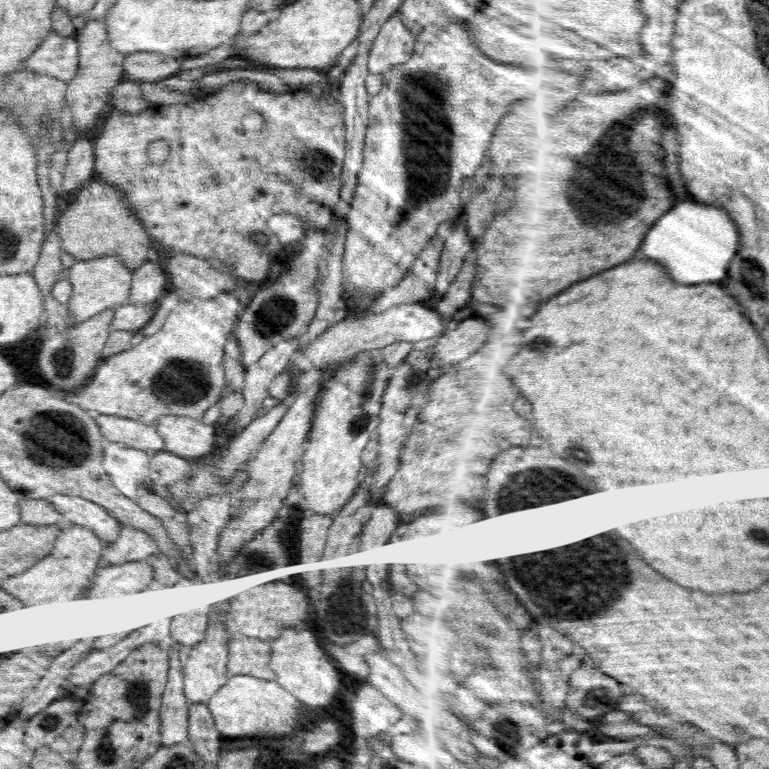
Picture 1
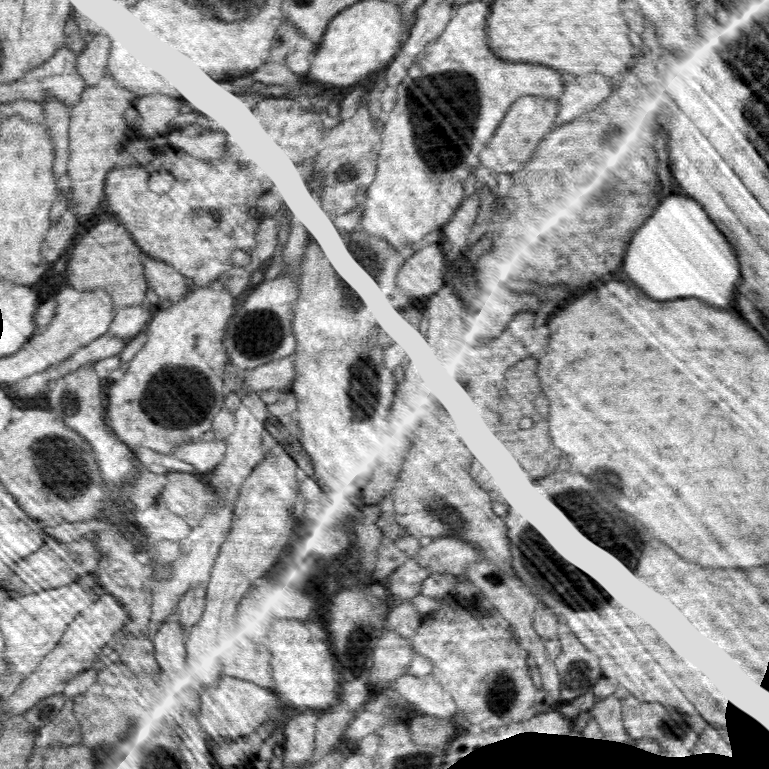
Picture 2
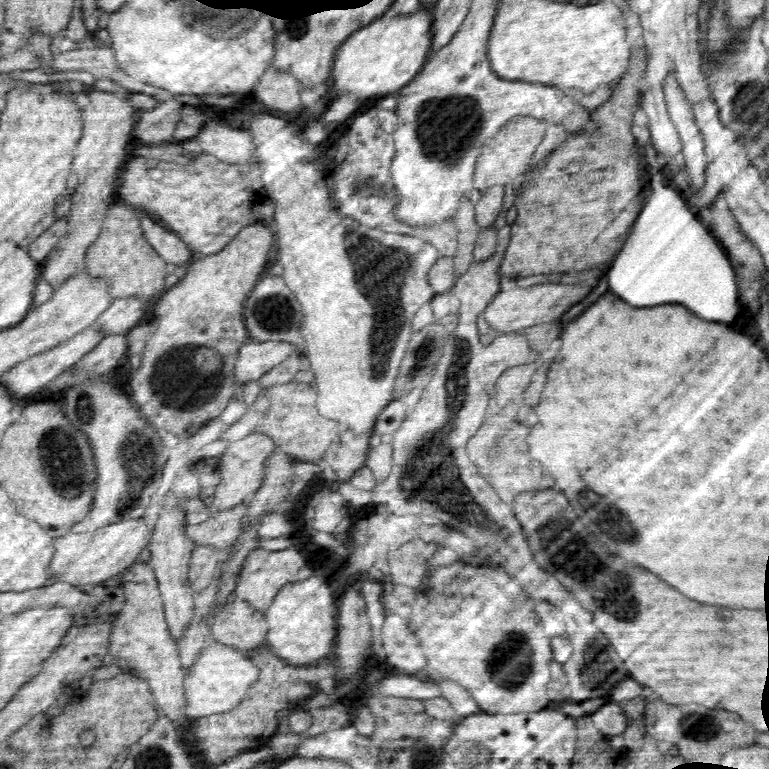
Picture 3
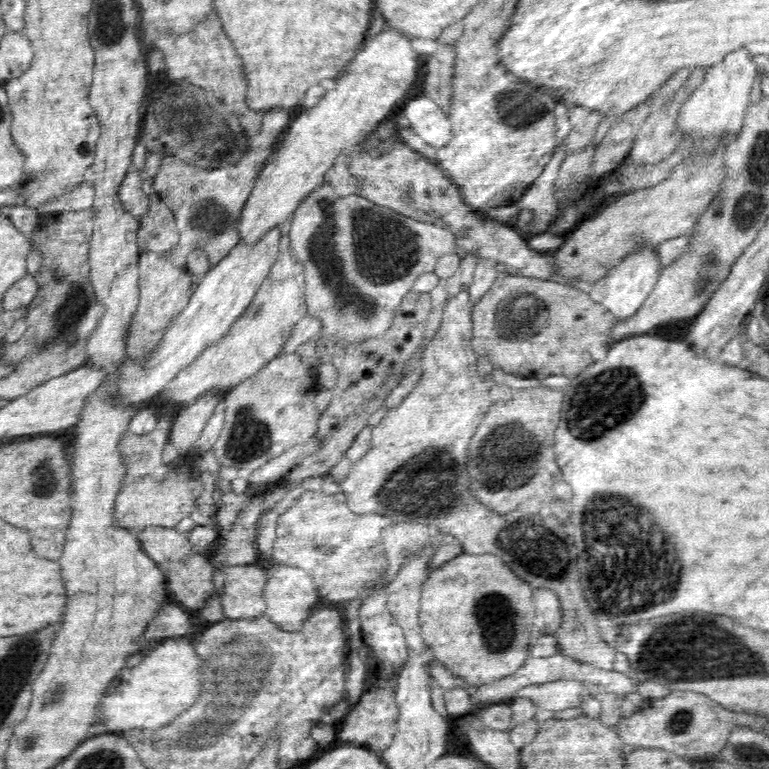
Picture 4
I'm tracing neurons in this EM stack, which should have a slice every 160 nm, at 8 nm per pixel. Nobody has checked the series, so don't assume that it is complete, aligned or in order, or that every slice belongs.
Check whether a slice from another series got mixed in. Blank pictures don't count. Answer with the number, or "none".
none

